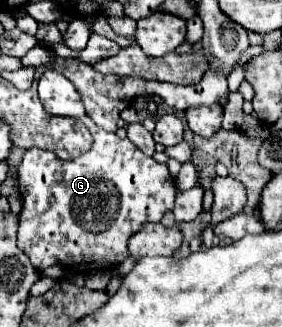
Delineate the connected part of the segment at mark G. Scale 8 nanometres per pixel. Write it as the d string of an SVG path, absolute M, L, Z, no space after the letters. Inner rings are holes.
M47 69L39 79L39 99L49 115L55 117L71 117L81 121L93 135L93 147L73 161L63 161L55 157L55 153L43 149L27 149L21 163L19 163L19 191L23 199L23 209L19 215L19 231L17 231L17 245L19 249L31 259L31 265L37 271L43 271L49 265L63 265L63 267L77 267L85 271L99 271L107 267L117 267L127 259L127 241L137 227L151 221L161 221L165 211L173 209L175 201L175 181L167 171L167 165L157 163L153 157L139 151L127 137L121 139L115 133L109 133L87 117L79 93L73 83L59 71ZM111 197L117 197L117 209L111 213L107 211L107 203Z

